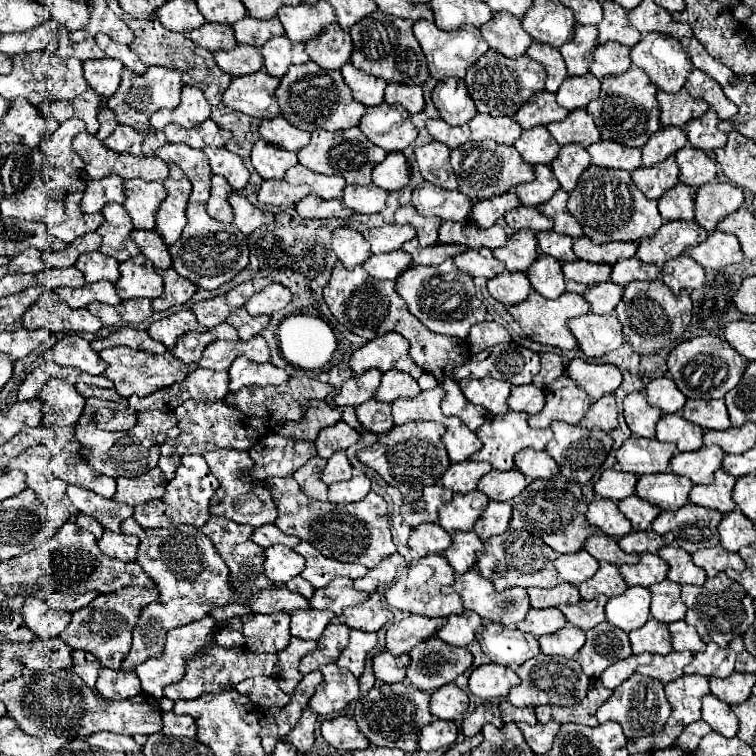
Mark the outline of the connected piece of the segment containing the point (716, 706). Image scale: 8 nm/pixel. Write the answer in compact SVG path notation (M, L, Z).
M707 694L703 698L703 720L709 722L709 726L715 732L719 732L727 738L733 738L737 734L737 718L735 718L731 706L727 706L719 698L715 698L715 694Z

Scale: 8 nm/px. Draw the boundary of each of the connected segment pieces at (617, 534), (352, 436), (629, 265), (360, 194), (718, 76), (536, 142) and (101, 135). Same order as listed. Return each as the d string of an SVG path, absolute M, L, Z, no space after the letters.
M603 498L593 500L587 510L587 520L593 526L597 526L603 534L613 538L621 538L627 532L631 532L631 522L619 512L613 500L603 500Z
M339 420L337 424L325 428L319 432L319 438L315 440L317 446L317 456L321 458L331 458L333 452L337 450L347 450L351 444L355 444L361 438L361 434L351 428L349 424L345 424L343 420Z
M633 256L627 260L619 260L613 266L611 280L615 284L625 286L627 282L633 282L633 280L657 280L659 274L661 274L661 268L657 264L645 264L637 256Z
M373 184L369 186L345 186L343 190L343 206L351 208L359 214L375 214L381 212L389 194Z
M689 36L689 38L681 38L683 40L683 46L685 50L689 52L691 56L691 62L695 68L703 70L705 74L709 74L711 78L715 78L721 86L727 86L727 82L731 82L731 78L735 76L725 64L721 64L719 60L715 60L713 56L709 56L709 52L705 50L705 46L695 38L695 36Z
M535 126L529 130L523 130L519 140L513 144L521 158L529 164L551 164L555 156L559 154L559 144L551 134L545 130L545 126Z
M103 106L103 112L99 112L99 124L101 124L101 128L99 128L99 132L95 134L99 140L105 140L105 138L115 130L115 126L117 126L115 114L113 114L107 106Z

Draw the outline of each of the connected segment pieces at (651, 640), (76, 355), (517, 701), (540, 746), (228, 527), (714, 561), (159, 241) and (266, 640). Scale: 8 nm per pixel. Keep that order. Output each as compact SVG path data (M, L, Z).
M649 618L643 628L629 632L629 640L631 640L633 654L643 654L643 652L667 654L667 652L671 652L671 638L669 638L667 624L657 622L655 618Z
M77 334L59 340L51 350L51 358L59 366L71 366L87 374L103 374L107 368L107 362L103 362L89 342Z
M537 654L517 668L517 676L521 678L521 684L513 686L507 696L513 706L573 706L575 702L585 698L589 688L589 678L583 674L579 662L573 658L551 658L547 654Z
M551 720L547 724L535 724L535 726L527 726L527 724L517 724L525 736L525 742L529 744L529 748L535 752L535 754L545 754L551 744L553 744L553 738L559 730L559 722Z
M213 514L205 522L205 526L201 526L199 530L203 534L207 534L211 538L211 542L215 544L215 550L219 552L223 562L229 566L229 584L231 584L231 588L235 588L243 598L247 598L251 594L257 594L259 590L269 590L271 586L275 586L275 582L271 582L263 572L265 550L251 540L251 534L255 530L253 526L237 524L237 522L231 522L227 518L223 518L223 516Z
M721 546L697 550L691 556L693 556L693 562L707 572L707 576L715 576L717 572L723 572L727 568L733 568L735 572L743 572L745 570L743 558L737 552L729 552L729 550L721 548Z
M133 230L131 238L139 246L139 250L153 262L155 268L171 268L171 256L167 252L167 244L161 234L155 230Z
M280 612L251 616L243 622L243 634L249 650L277 654L289 644L290 615Z

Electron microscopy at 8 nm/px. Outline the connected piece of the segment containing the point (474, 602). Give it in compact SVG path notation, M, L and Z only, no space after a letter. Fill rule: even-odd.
M477 568L457 576L455 584L447 590L461 596L465 610L479 614L483 620L505 624L507 628L515 628L529 610L529 596L525 588L507 588L497 592Z

